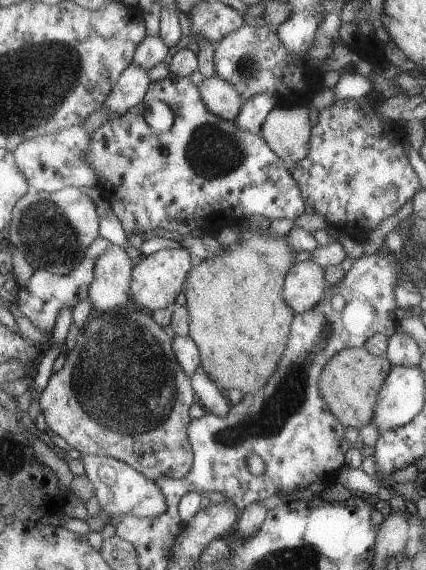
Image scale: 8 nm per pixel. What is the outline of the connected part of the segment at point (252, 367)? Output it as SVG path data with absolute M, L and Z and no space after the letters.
M243 225L237 226L236 230L240 234L238 240L231 246L224 246L222 256L204 259L201 264L194 266L185 283L186 306L190 312L190 337L202 352L201 366L224 394L232 388L239 388L244 394L264 388L283 359L296 316L283 293L286 275L290 267L296 264L296 253L290 248L285 236L272 240L265 229L259 226L252 229L254 231Z

